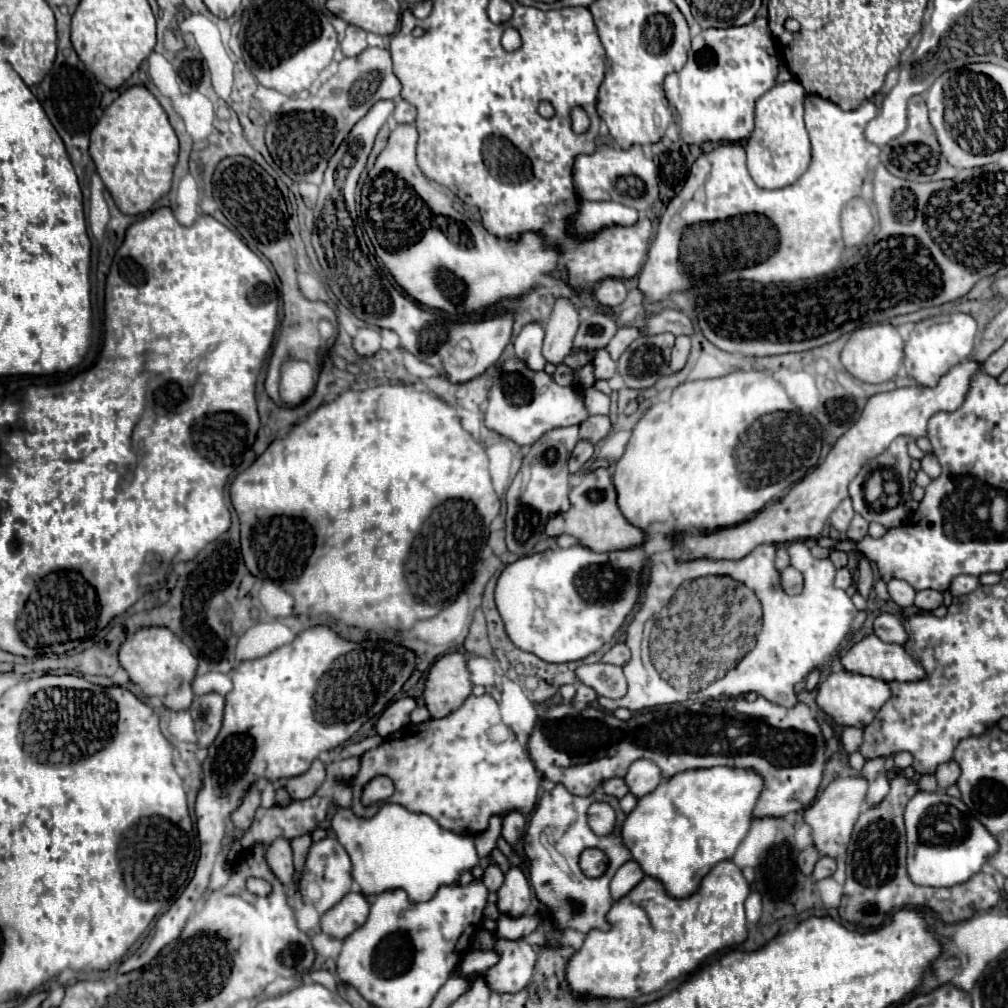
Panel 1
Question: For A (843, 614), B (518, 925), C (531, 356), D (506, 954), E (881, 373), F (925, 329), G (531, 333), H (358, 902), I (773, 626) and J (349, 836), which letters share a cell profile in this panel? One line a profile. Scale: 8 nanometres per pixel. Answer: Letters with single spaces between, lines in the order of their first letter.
A I
B
C G
D
E
F
H
J

